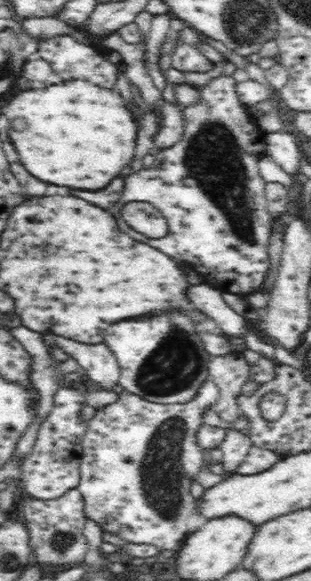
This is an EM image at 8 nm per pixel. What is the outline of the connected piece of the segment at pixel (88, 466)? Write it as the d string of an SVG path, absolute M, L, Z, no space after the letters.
M200 386L200 400L186 403L163 404L142 399L123 390L112 403L97 408L81 436L79 484L85 499L85 514L96 521L103 531L118 535L127 543L154 545L159 551L180 551L188 538L188 518L196 512L197 500L190 492L191 481L199 479L204 467L204 447L199 444L198 433L203 429L204 415L214 409L219 390L204 397Z

